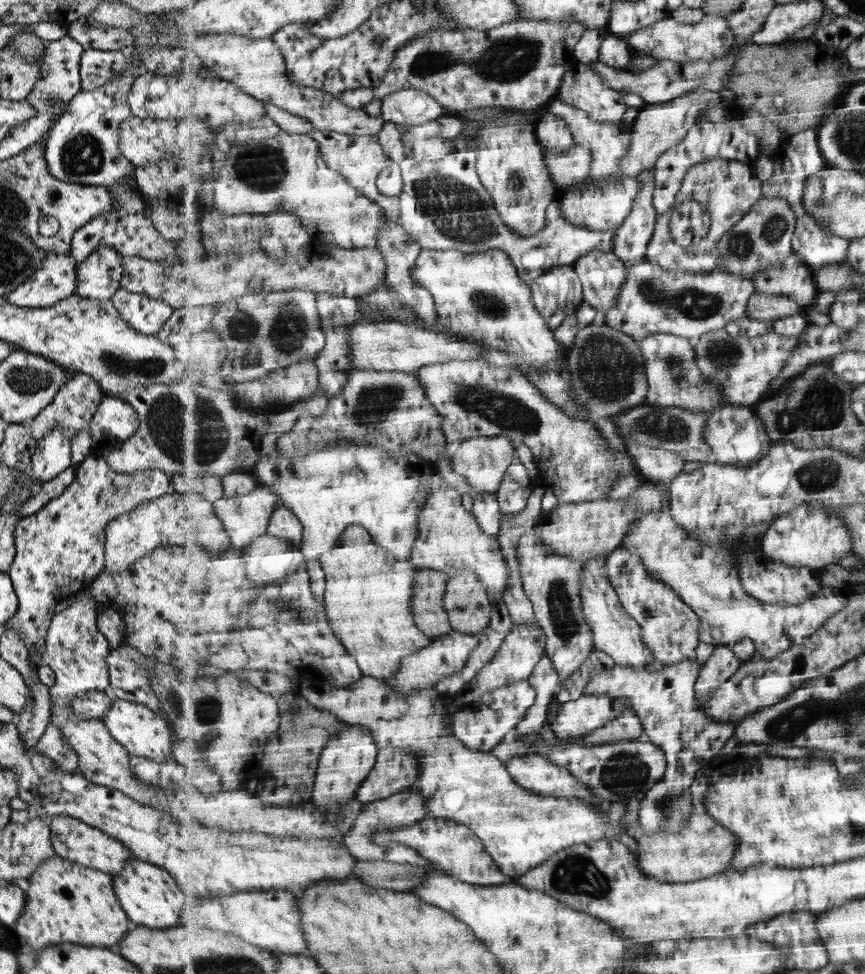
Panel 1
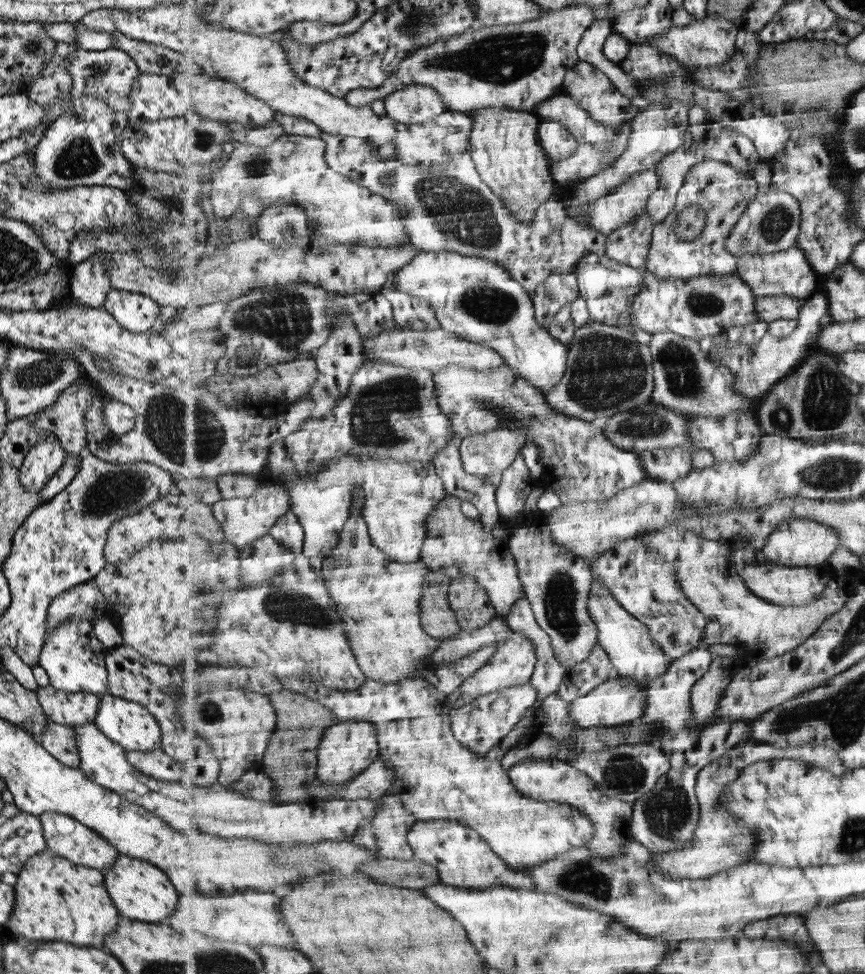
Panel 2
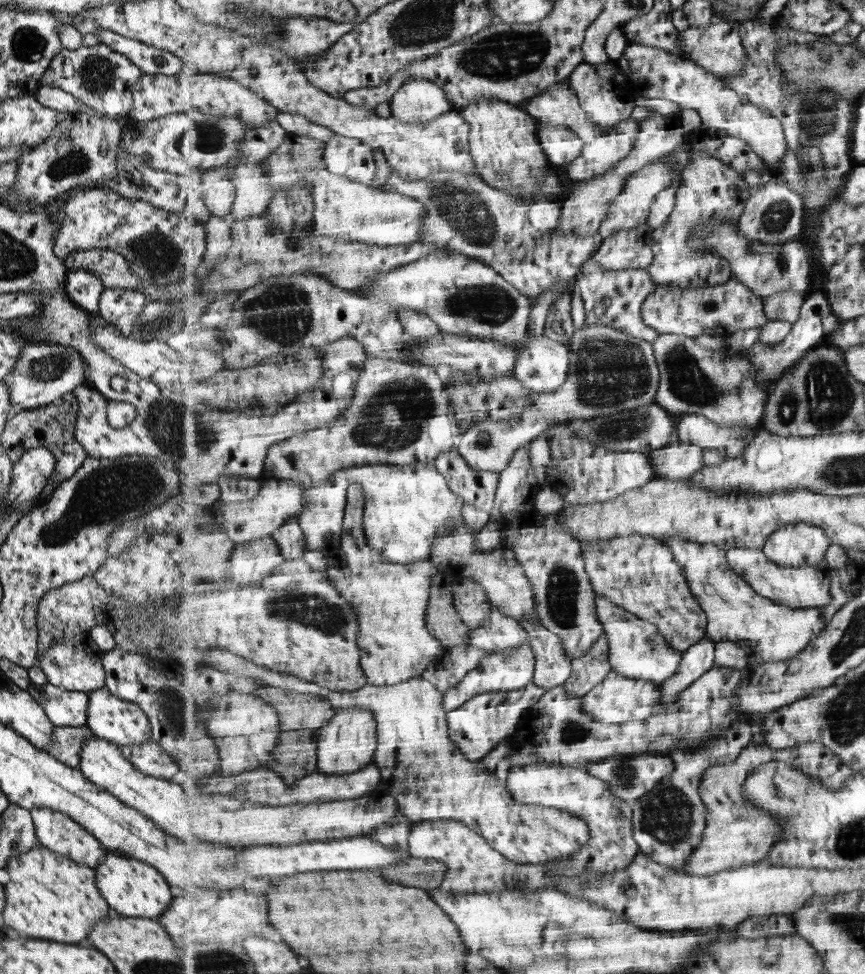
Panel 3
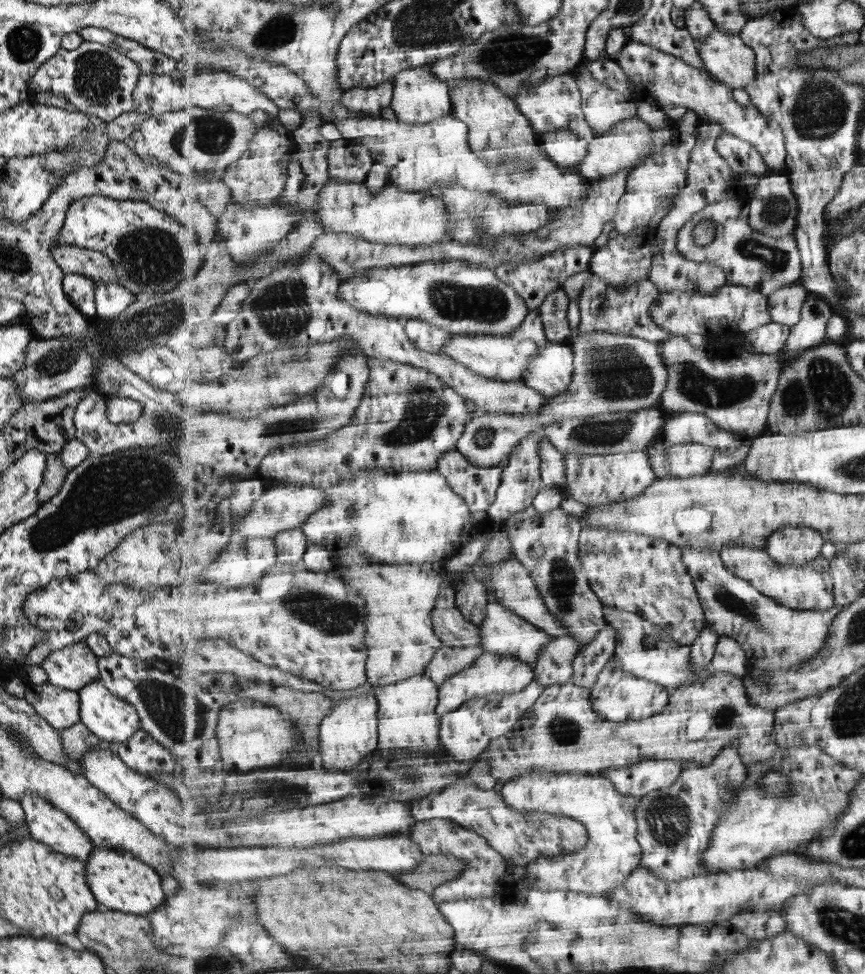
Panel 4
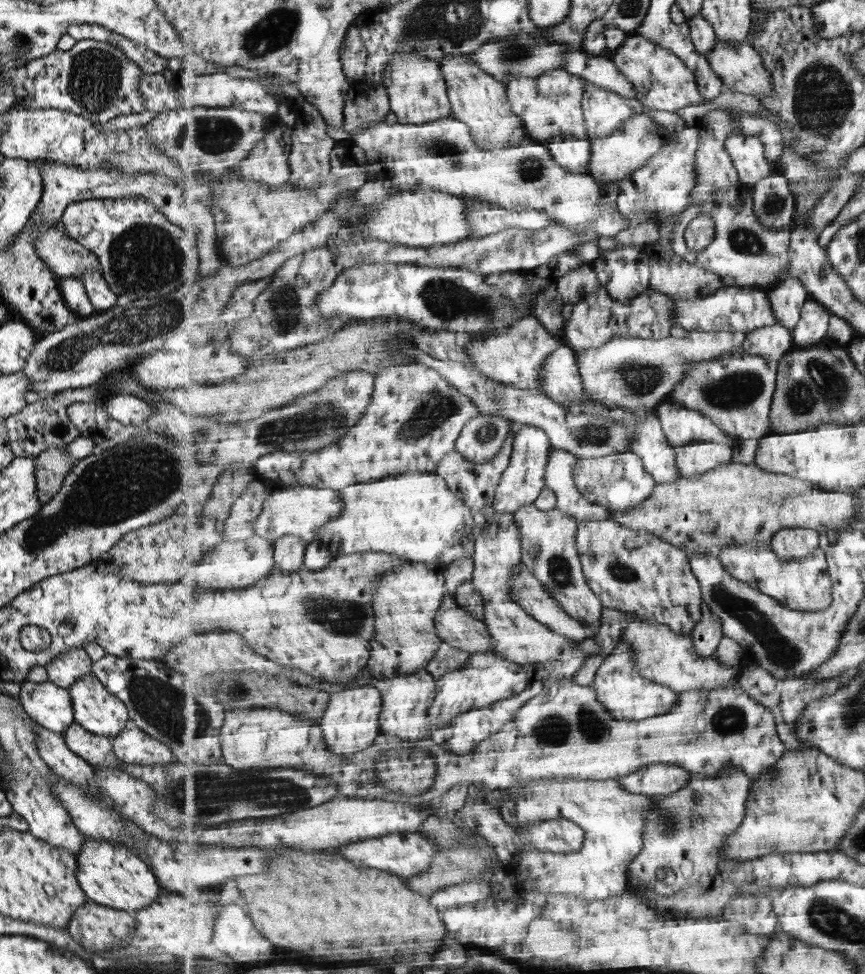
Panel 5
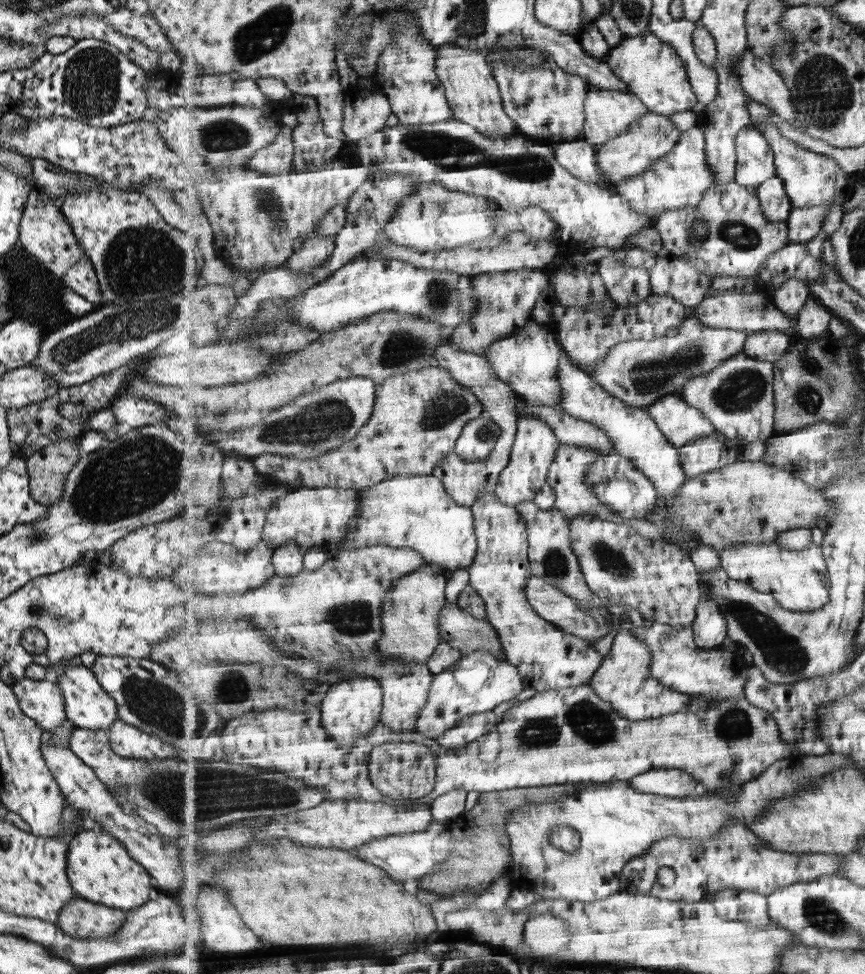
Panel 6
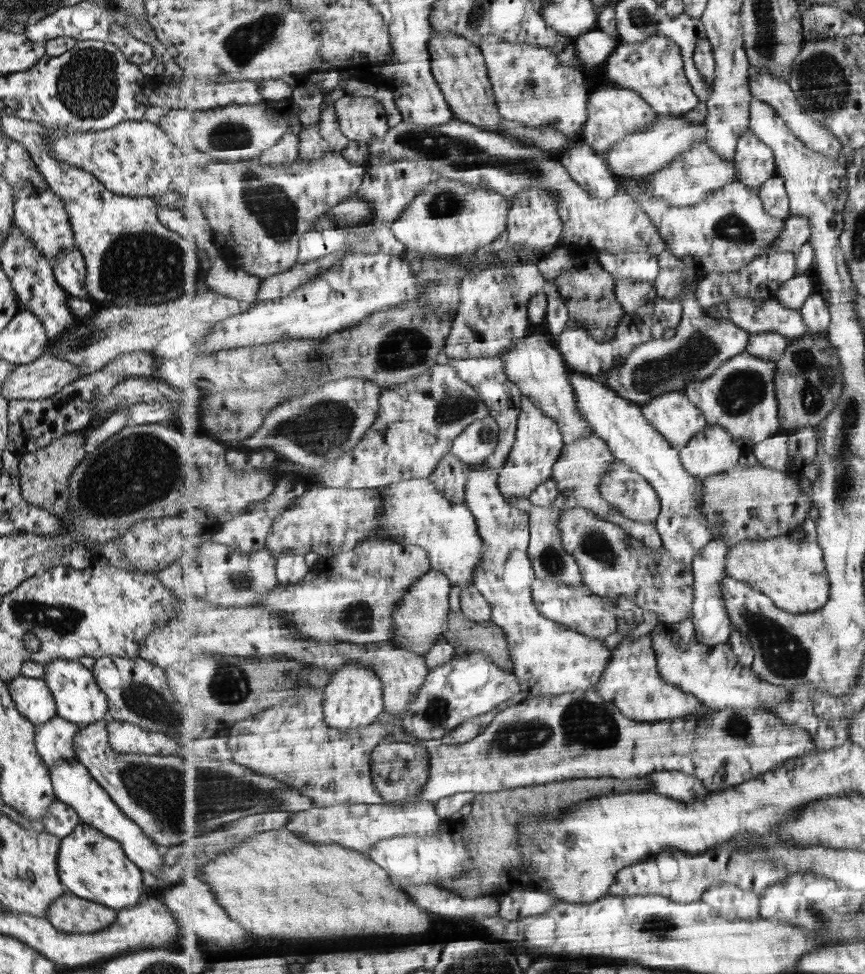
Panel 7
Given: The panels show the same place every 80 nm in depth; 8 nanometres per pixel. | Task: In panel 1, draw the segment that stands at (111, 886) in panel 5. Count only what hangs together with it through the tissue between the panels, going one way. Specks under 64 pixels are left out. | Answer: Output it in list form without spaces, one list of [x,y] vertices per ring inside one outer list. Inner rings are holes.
[[[137,859],[128,860],[128,863],[111,877],[117,903],[131,925],[151,928],[151,930],[179,927],[179,914],[185,912],[189,904],[193,904],[195,908],[200,906],[200,894],[195,892],[195,895],[187,895],[185,890],[179,890],[168,872]]]

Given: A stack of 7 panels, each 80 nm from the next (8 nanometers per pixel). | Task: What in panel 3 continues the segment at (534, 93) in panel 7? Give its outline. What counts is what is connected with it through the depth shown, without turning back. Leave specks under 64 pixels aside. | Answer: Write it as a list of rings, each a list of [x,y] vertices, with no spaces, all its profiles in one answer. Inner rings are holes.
[[[568,81],[554,84],[543,95],[529,99],[522,108],[533,116],[539,127],[553,124],[569,128],[586,142],[605,134],[605,130],[588,117],[577,91]]]

